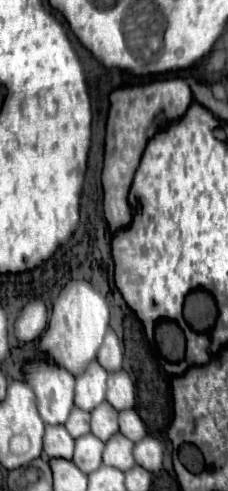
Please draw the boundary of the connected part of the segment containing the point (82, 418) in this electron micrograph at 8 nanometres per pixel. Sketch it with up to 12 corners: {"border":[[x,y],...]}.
{"border":[[74,407],[64,427],[74,439],[90,433],[88,411]]}

